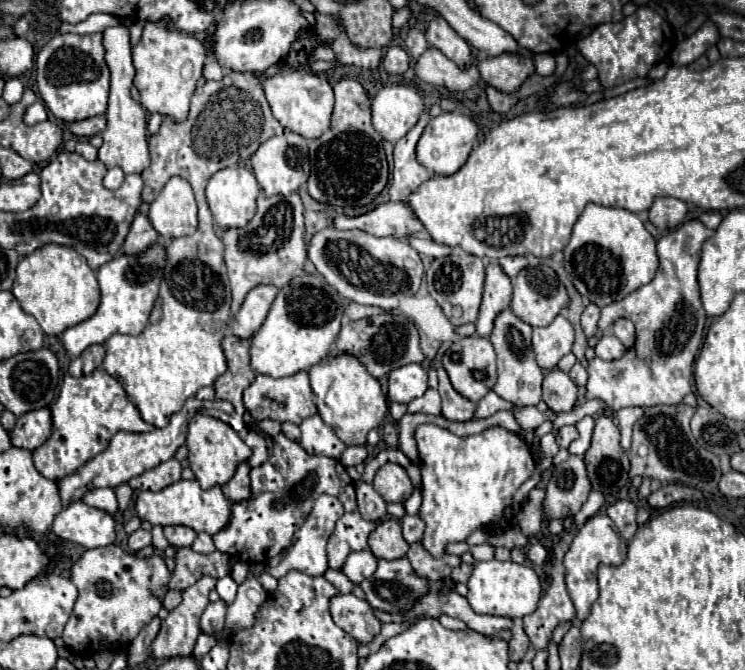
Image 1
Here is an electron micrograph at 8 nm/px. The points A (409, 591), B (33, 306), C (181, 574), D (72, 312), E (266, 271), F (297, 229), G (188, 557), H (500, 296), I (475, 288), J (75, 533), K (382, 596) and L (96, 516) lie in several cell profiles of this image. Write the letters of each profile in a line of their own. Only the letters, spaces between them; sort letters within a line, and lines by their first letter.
A K
B D
C G
E F
H
I
J L

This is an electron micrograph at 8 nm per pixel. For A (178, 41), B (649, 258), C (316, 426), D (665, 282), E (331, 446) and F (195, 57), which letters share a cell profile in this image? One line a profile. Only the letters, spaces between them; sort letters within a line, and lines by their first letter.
A F
B
C E
D

